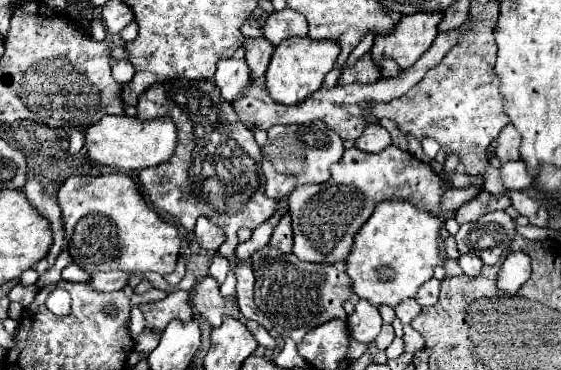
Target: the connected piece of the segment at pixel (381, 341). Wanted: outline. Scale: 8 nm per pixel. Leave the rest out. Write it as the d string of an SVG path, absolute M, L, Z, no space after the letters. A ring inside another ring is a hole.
M383 324L379 336L375 338L375 344L377 344L377 348L385 350L385 348L393 342L393 338L395 338L395 334L393 334L393 326L391 326L391 324Z

